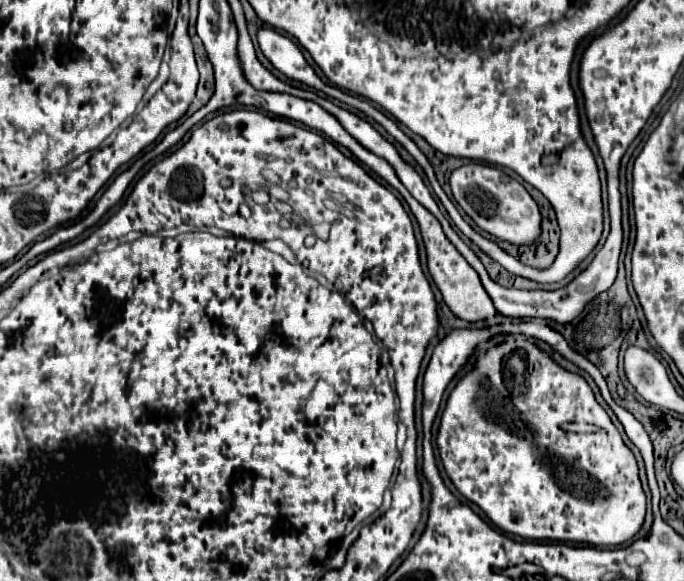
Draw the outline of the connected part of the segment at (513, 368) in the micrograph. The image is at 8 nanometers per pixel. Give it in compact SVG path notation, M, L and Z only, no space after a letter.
M507 336L501 344L483 344L485 350L477 356L473 368L469 374L465 374L455 388L451 390L445 410L441 414L441 426L437 434L437 448L443 462L443 468L447 476L451 478L453 486L471 502L475 502L487 518L499 526L507 534L521 536L525 540L559 540L559 542L585 542L595 546L619 546L629 542L643 526L645 522L645 492L639 480L639 468L633 452L625 446L619 430L613 426L609 414L601 408L601 404L595 400L591 386L587 380L575 372L569 372L561 368L543 348L539 348L535 342L527 340L525 336Z

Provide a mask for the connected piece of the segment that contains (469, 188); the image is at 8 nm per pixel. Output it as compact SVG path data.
M469 162L451 172L449 186L457 204L465 210L473 222L483 228L485 232L493 234L499 240L509 240L513 244L529 244L533 238L539 236L541 214L535 200L529 192L503 170L479 162Z

